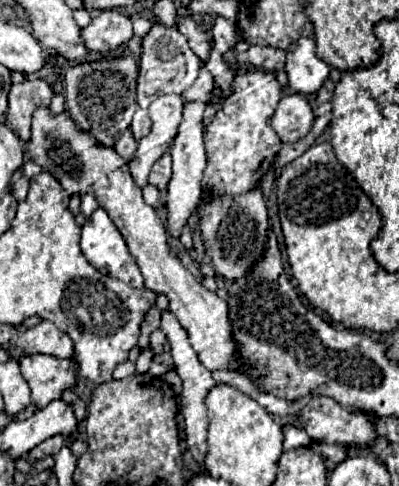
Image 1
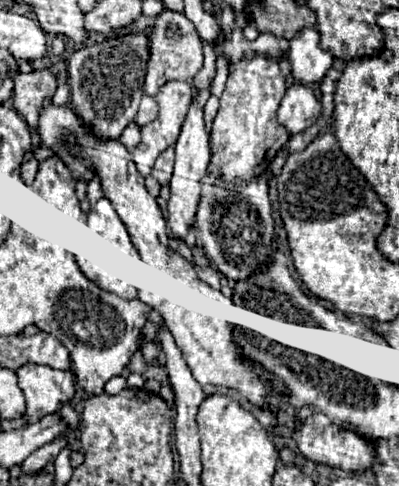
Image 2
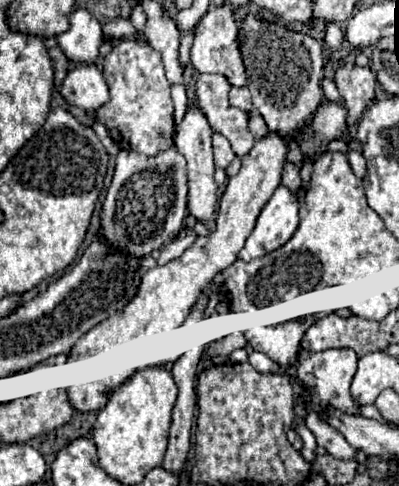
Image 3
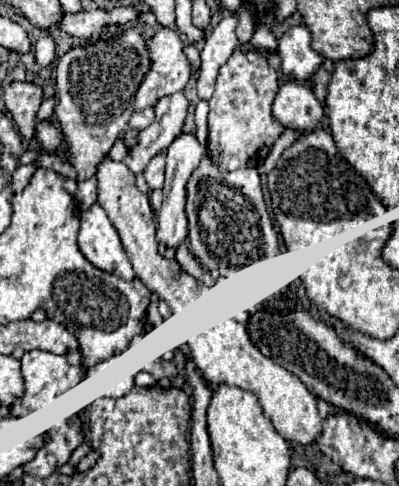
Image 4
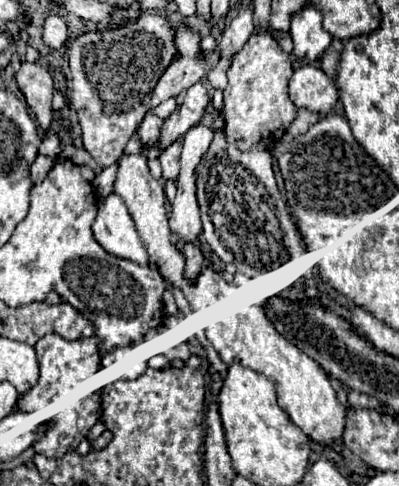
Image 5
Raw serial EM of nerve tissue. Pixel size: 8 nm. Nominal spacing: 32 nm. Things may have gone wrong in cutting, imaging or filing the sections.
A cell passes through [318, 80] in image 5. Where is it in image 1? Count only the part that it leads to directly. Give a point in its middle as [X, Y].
[294, 117]

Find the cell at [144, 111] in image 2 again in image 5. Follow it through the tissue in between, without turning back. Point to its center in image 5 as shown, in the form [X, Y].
[165, 111]

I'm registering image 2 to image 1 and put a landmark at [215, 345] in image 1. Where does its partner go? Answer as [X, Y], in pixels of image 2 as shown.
[210, 356]

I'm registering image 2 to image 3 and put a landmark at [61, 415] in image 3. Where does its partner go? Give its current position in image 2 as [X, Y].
[308, 448]

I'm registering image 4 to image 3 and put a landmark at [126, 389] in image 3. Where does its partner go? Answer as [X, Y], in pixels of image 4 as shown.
[257, 412]

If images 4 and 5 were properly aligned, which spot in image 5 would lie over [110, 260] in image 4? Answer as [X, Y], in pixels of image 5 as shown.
[125, 247]

